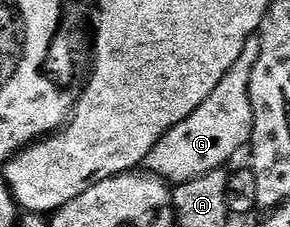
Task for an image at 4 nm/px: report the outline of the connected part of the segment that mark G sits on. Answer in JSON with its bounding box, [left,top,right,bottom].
[144,35,260,186]

